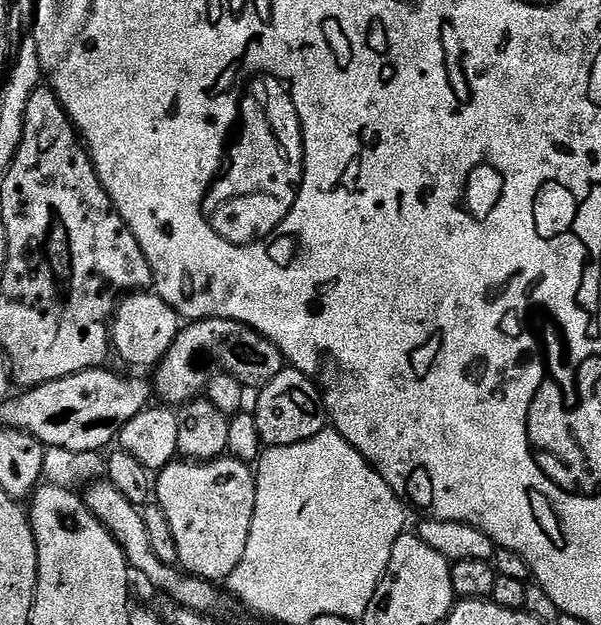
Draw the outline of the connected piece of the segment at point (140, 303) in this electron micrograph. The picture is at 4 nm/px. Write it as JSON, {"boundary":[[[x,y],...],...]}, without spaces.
{"boundary":[[[152,291],[133,292],[115,308],[111,322],[111,342],[115,352],[130,365],[153,368],[162,362],[180,330],[180,316]]]}

